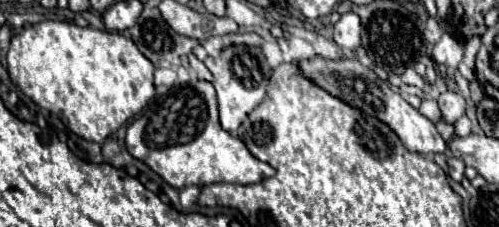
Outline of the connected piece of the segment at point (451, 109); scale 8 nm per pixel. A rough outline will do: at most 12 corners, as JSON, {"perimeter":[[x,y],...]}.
{"perimeter":[[444,91],[438,97],[446,123],[456,123],[466,111],[460,93]]}

